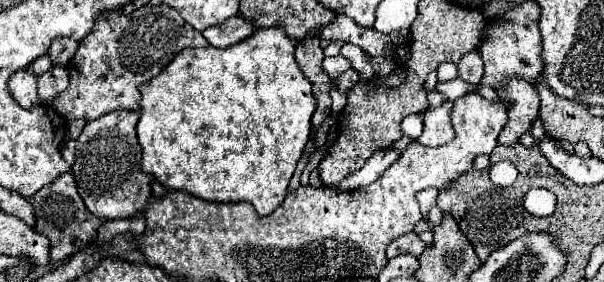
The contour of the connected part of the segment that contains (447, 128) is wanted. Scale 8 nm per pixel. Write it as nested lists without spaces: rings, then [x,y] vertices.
[[[445,101],[441,107],[427,109],[423,113],[423,133],[417,139],[421,145],[439,147],[439,145],[449,143],[455,137],[453,127],[451,127],[451,119],[449,119],[451,107],[453,107],[453,103]]]

